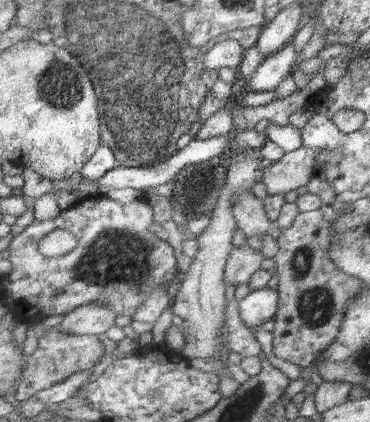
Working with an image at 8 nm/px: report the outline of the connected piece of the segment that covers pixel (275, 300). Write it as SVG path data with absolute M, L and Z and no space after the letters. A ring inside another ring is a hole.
M264 288L251 291L240 301L240 315L242 321L248 327L261 327L270 320L275 320L278 314L278 303L280 302L279 290Z

